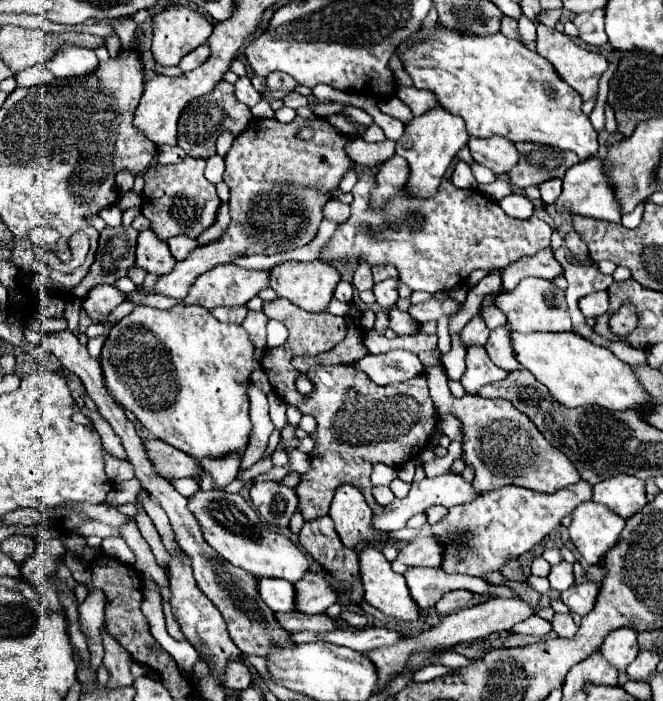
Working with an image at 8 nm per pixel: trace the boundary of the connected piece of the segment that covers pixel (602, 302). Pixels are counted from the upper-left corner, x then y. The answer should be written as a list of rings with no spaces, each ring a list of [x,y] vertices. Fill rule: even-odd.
[[[597,291],[597,293],[591,293],[587,297],[583,297],[579,301],[579,309],[581,313],[589,319],[597,319],[599,315],[603,315],[607,309],[609,309],[609,297],[607,297],[607,291]]]

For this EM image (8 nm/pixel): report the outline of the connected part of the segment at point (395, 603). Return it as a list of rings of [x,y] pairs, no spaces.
[[[365,547],[359,553],[359,573],[365,585],[365,601],[369,605],[373,605],[375,609],[379,609],[383,615],[395,619],[395,621],[407,621],[407,623],[415,623],[421,617],[421,609],[419,605],[415,605],[415,599],[411,597],[411,591],[407,589],[407,581],[403,575],[397,575],[391,569],[391,563],[385,559],[385,555],[379,549],[369,549]]]

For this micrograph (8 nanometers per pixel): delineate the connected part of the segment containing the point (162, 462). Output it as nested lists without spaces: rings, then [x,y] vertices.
[[[151,439],[151,441],[145,441],[145,451],[151,457],[151,463],[155,465],[155,473],[159,473],[159,477],[167,479],[169,483],[183,477],[201,479],[203,467],[193,457],[171,447],[169,443]]]

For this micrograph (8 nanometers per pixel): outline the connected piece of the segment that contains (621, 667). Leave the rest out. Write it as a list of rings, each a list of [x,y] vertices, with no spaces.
[[[617,629],[613,633],[609,633],[603,641],[601,647],[601,655],[617,669],[617,671],[625,671],[627,665],[631,661],[635,661],[635,657],[639,655],[639,647],[637,647],[637,631],[633,629]]]

